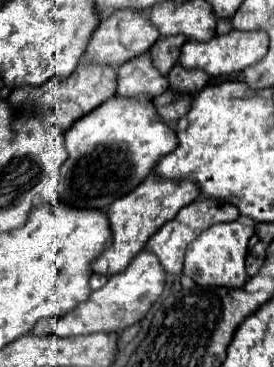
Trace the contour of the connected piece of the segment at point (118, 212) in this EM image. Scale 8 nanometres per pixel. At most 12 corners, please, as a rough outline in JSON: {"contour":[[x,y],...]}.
{"contour":[[148,176],[114,200],[114,242],[92,262],[122,272],[148,238],[198,198],[186,180]]}

